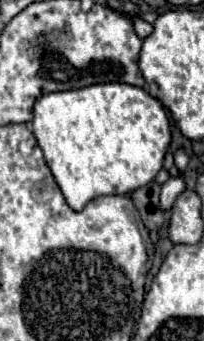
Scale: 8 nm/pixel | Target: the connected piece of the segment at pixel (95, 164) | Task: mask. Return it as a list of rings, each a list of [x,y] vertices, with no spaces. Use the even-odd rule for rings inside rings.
[[[99,83],[75,91],[47,93],[37,99],[33,115],[33,135],[73,211],[81,211],[95,197],[127,195],[151,183],[161,171],[171,143],[171,125],[161,101],[151,97],[145,89],[127,83]]]

